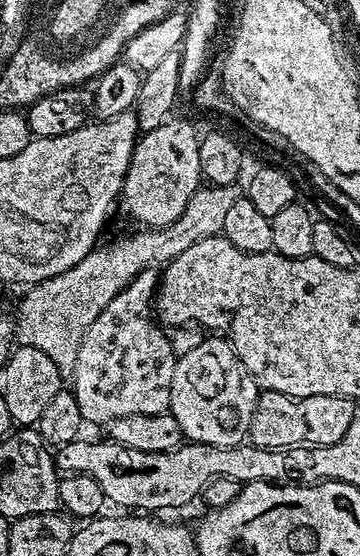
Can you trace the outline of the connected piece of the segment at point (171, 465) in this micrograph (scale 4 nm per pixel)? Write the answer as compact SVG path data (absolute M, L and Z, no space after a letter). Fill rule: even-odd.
M79 439L67 445L57 446L56 465L63 474L83 473L100 483L107 502L123 505L126 511L158 511L154 509L178 509L186 505L213 477L231 477L237 483L268 481L282 483L289 473L298 473L302 461L289 457L286 451L265 449L253 443L232 447L212 447L182 443L165 453L140 451L111 439L85 441Z

